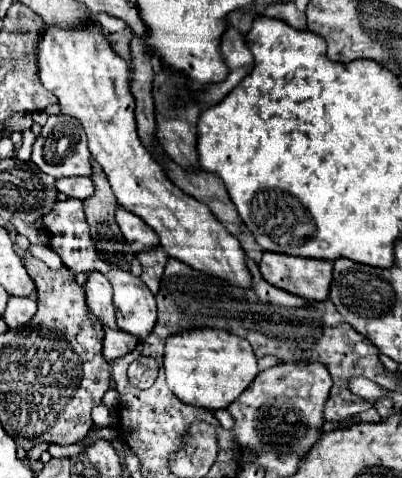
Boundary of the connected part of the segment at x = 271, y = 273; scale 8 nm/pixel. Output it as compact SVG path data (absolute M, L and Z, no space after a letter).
M265 252L259 270L263 278L277 288L305 300L325 300L329 294L333 262Z

